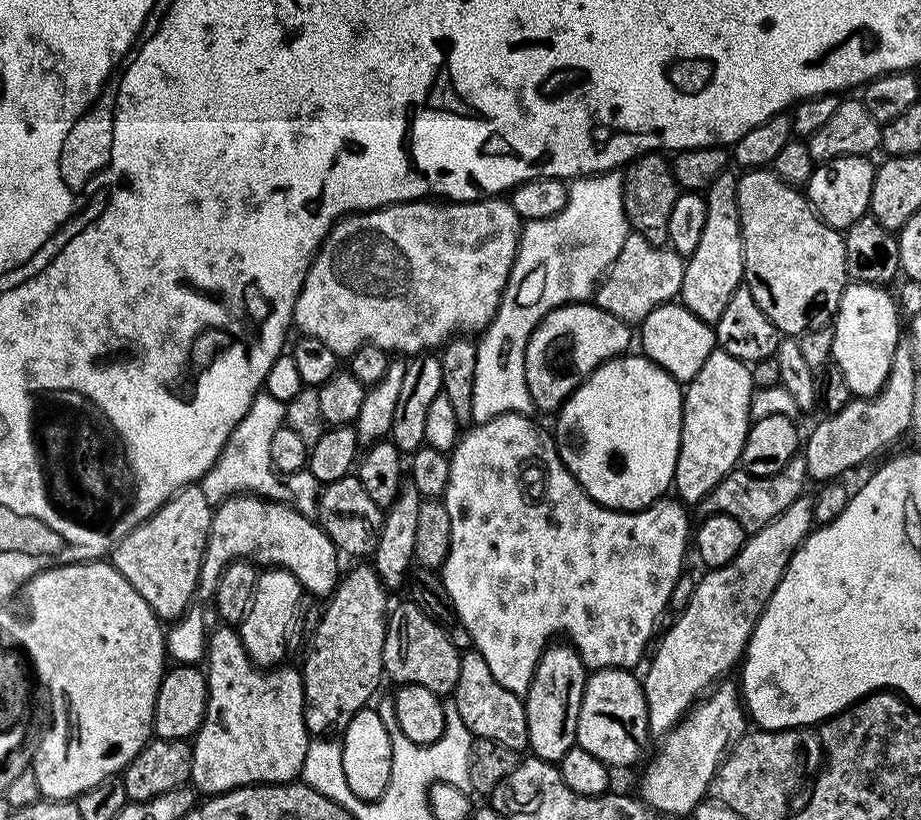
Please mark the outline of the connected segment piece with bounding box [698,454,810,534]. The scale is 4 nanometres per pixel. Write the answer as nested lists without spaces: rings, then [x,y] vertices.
[[[797,454],[790,458],[790,462],[786,462],[786,466],[782,466],[782,470],[778,470],[778,474],[755,476],[743,470],[733,470],[705,495],[698,508],[704,516],[726,514],[734,518],[734,522],[738,522],[745,533],[751,534],[762,530],[762,526],[770,526],[770,522],[774,522],[774,518],[782,514],[782,510],[786,510],[798,497],[805,495],[807,488],[804,487],[807,484],[810,484],[810,477],[806,458]]]

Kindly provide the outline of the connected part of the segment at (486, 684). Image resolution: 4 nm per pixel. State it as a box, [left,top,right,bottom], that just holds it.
[454,650,528,754]

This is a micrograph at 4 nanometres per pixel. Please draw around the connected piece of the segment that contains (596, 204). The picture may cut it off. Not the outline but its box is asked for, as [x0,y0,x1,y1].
[472,174,628,424]

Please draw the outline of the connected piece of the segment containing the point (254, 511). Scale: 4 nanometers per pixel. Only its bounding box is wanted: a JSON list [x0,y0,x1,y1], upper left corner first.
[195,494,338,601]

